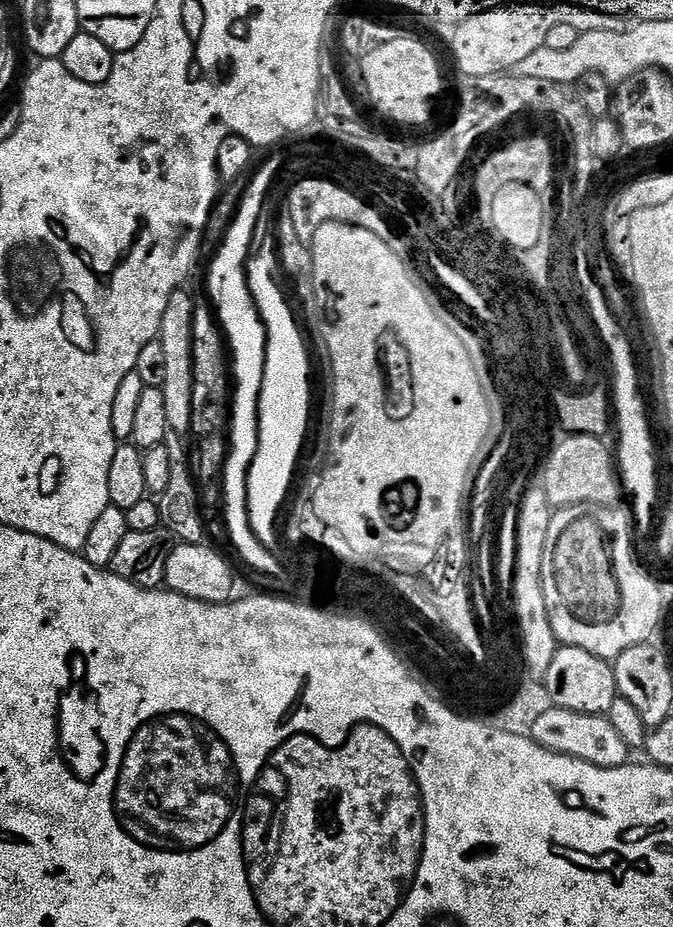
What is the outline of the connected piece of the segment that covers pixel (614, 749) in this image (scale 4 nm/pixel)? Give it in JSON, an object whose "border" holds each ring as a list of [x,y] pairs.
{"border":[[[553,706],[546,713],[539,715],[537,720],[531,721],[530,727],[532,739],[551,752],[578,758],[582,762],[590,762],[603,768],[617,768],[629,763],[630,749],[622,740],[621,734],[611,725],[607,715],[582,714]]]}

